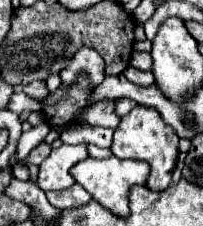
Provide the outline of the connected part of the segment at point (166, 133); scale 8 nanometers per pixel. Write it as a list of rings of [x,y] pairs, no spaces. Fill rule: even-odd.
[[[137,105],[129,115],[121,119],[119,127],[115,129],[111,153],[119,159],[141,159],[149,163],[151,175],[147,177],[145,187],[151,191],[163,191],[171,185],[171,173],[175,169],[177,155],[179,155],[179,137],[175,135],[173,127],[163,123],[161,115],[155,109]]]

